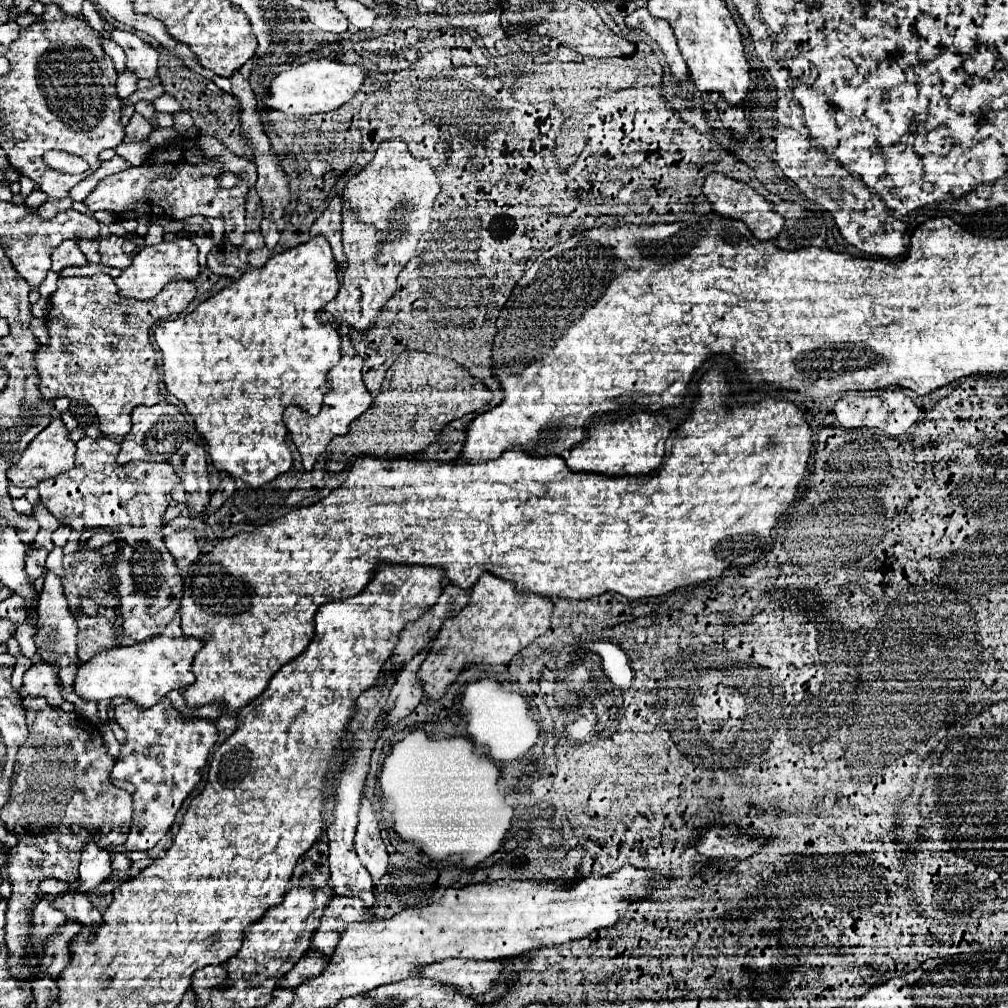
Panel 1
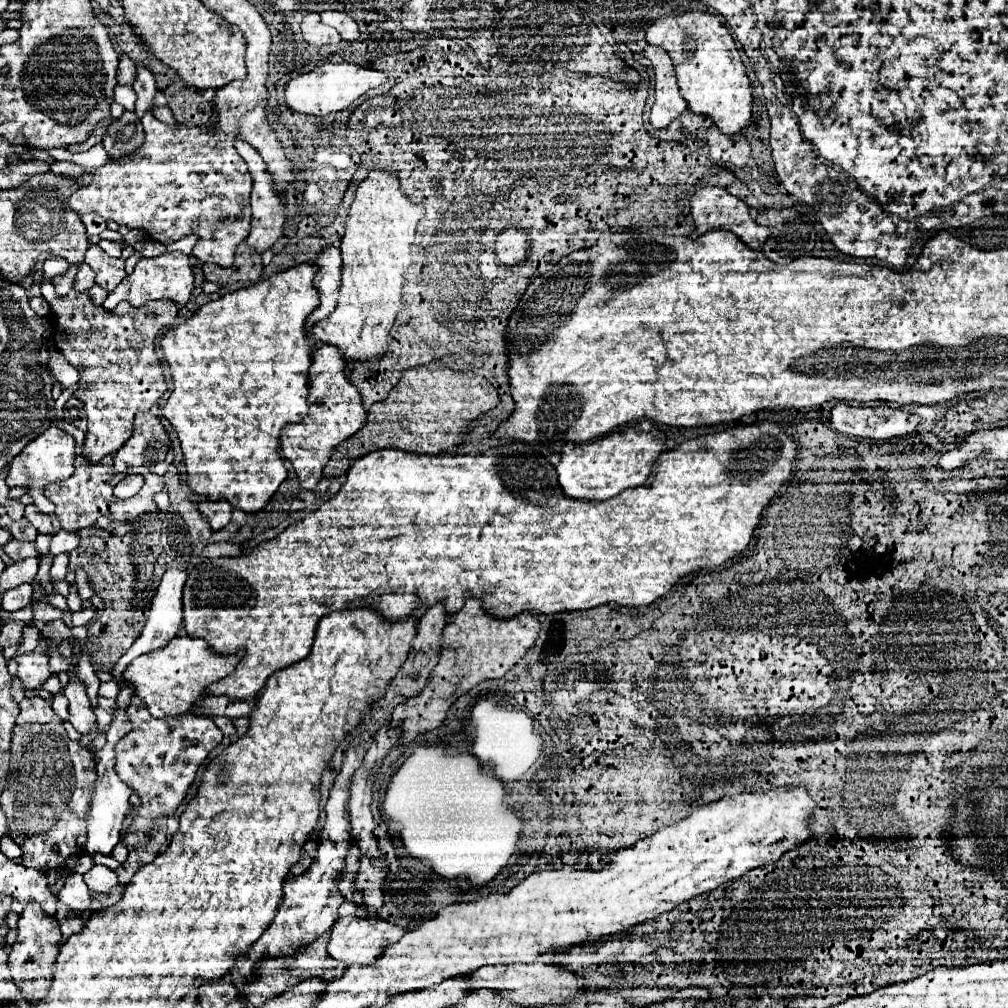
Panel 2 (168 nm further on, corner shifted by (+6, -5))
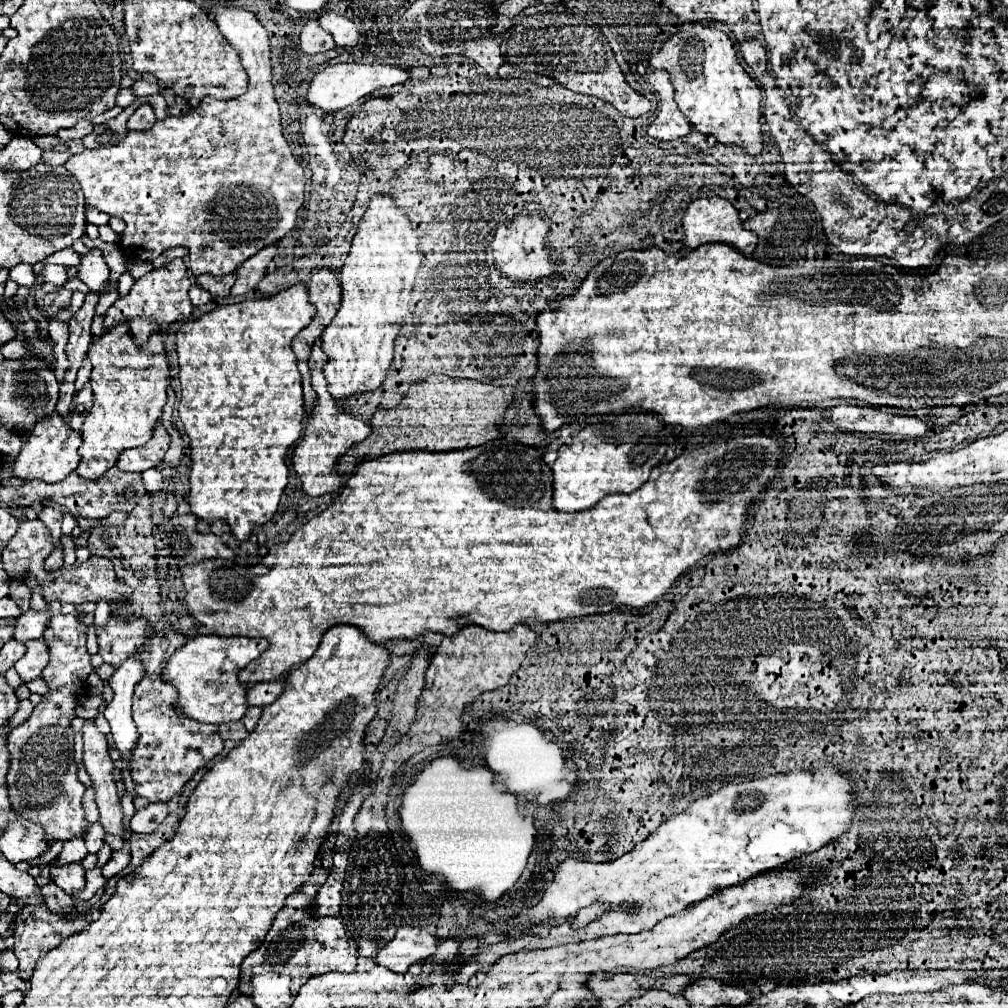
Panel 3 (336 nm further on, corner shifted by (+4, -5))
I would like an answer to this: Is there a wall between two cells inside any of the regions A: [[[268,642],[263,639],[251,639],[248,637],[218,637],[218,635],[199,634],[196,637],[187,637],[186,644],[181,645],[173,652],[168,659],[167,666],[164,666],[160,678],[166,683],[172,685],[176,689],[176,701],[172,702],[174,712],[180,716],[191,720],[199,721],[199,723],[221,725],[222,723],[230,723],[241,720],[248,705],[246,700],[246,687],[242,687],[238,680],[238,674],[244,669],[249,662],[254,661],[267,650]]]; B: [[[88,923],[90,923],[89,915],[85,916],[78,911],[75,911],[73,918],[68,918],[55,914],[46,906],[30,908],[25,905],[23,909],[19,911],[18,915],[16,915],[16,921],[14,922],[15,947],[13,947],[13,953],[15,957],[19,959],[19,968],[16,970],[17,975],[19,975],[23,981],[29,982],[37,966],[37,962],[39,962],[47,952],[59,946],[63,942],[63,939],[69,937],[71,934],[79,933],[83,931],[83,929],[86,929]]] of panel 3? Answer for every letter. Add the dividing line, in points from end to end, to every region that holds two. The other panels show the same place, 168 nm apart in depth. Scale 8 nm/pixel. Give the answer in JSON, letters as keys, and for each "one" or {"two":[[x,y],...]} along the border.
{"A":"one","B":"one"}

